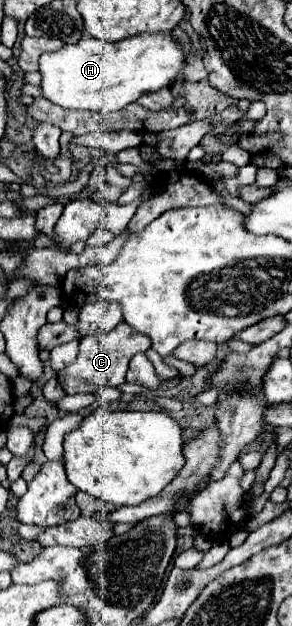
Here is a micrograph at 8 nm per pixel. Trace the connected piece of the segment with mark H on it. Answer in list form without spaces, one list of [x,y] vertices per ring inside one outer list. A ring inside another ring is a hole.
[[[170,33],[136,35],[120,43],[104,43],[94,35],[84,35],[74,45],[44,53],[38,59],[42,75],[42,97],[64,109],[88,109],[98,113],[120,111],[146,93],[168,87],[184,67],[184,53]]]

